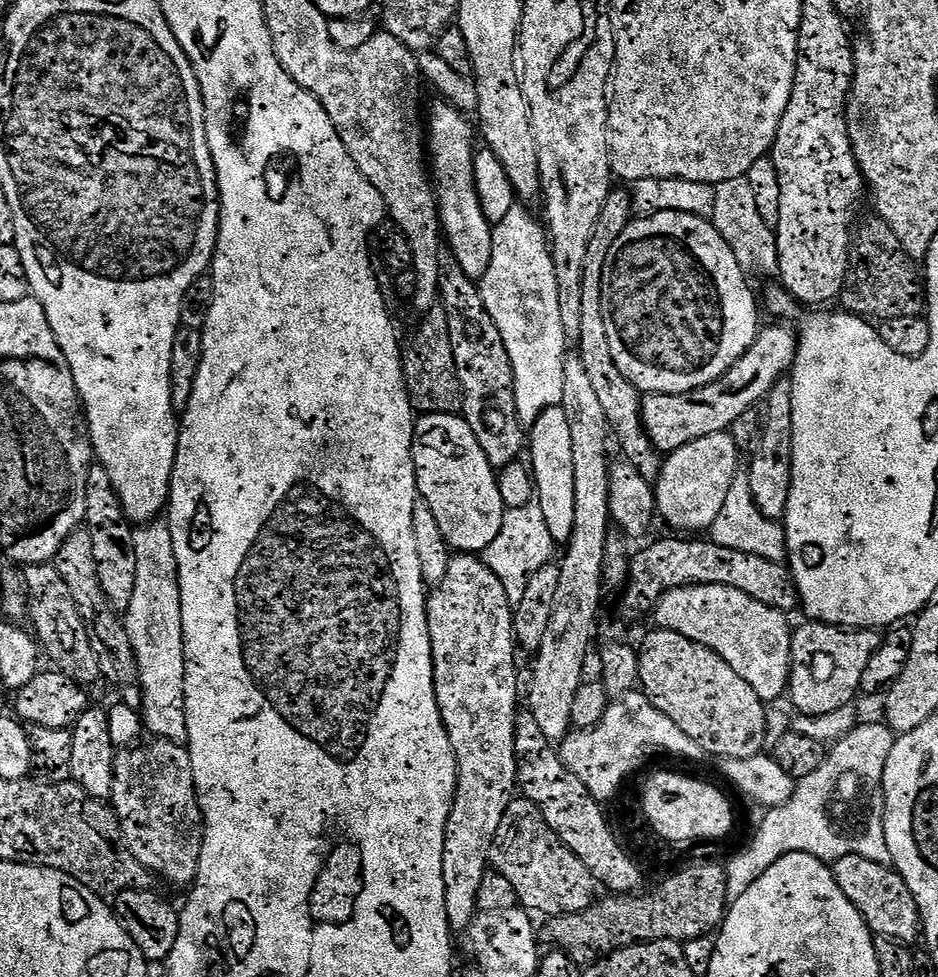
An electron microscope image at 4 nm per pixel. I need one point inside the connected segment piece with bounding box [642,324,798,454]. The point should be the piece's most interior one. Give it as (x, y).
(674, 420)

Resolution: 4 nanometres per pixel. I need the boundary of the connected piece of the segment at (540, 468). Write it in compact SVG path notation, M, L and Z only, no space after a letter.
M563 406L547 408L530 426L530 467L536 477L536 494L540 504L543 527L553 535L556 542L572 539L574 527L574 438L570 418Z

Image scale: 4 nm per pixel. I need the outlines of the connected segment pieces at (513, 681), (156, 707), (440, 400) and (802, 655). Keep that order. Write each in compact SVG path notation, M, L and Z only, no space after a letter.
M453 555L437 592L440 592L437 596L427 597L428 633L436 675L436 701L456 755L458 773L456 803L452 806L444 839L446 912L448 927L453 933L464 934L478 915L478 886L482 886L484 873L490 868L492 840L498 834L498 826L518 788L516 699L519 696L521 699L522 684L520 688L520 680L516 677L518 637L514 605L508 600L507 592L494 570L488 568L479 555Z
M157 518L147 524L139 525L133 531L134 558L134 598L130 598L130 606L126 613L128 637L134 646L134 654L138 662L138 689L144 695L142 707L143 727L153 737L169 740L175 744L187 745L186 710L184 709L184 631L182 630L182 598L180 597L180 579L178 578L178 562L174 558L174 542L168 529L168 521Z
M437 306L423 317L416 328L412 349L407 349L404 360L404 379L408 381L408 394L417 413L459 413L464 406L464 387L460 385L460 369L454 358L454 337L448 328L450 317L443 307Z
M807 622L797 627L792 636L792 675L790 697L800 712L808 716L828 716L844 708L861 691L860 683L871 656L880 648L882 636L874 628L846 628L838 624Z

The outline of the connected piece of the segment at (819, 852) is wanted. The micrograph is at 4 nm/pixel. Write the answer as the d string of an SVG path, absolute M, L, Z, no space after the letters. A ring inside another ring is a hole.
M887 723L860 724L830 748L822 766L798 781L796 793L787 804L763 813L764 821L756 837L732 861L727 861L729 897L742 895L758 878L762 878L762 874L766 874L766 870L770 870L770 866L774 866L774 862L778 862L778 858L791 852L805 852L825 862L861 856L891 865L892 855L884 825L884 771L896 738L897 733ZM844 776L852 780L848 793L842 780Z

